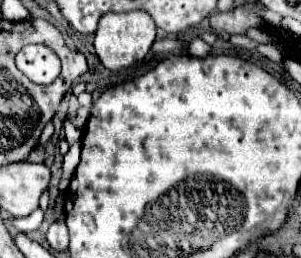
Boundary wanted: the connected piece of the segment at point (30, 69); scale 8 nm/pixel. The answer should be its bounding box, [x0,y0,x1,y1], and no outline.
[16,44,60,84]

